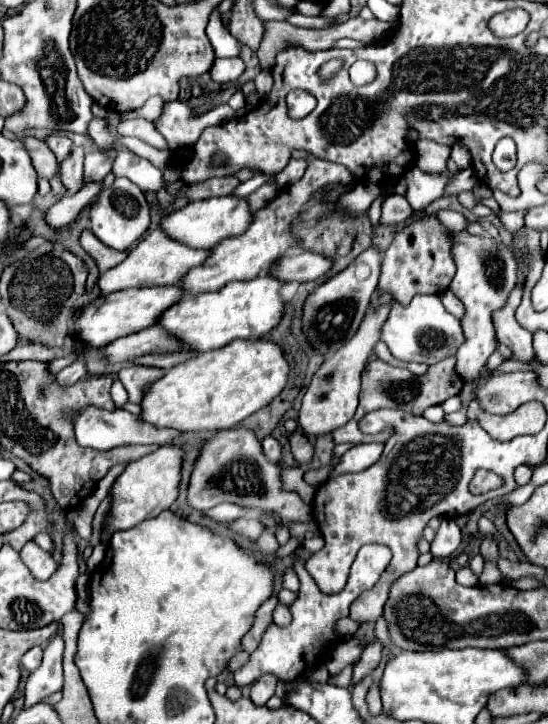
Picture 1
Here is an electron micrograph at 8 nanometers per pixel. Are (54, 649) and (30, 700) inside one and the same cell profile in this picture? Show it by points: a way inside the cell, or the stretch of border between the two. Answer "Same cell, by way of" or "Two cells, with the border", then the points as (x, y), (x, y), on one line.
Same cell, by way of (43, 675)

